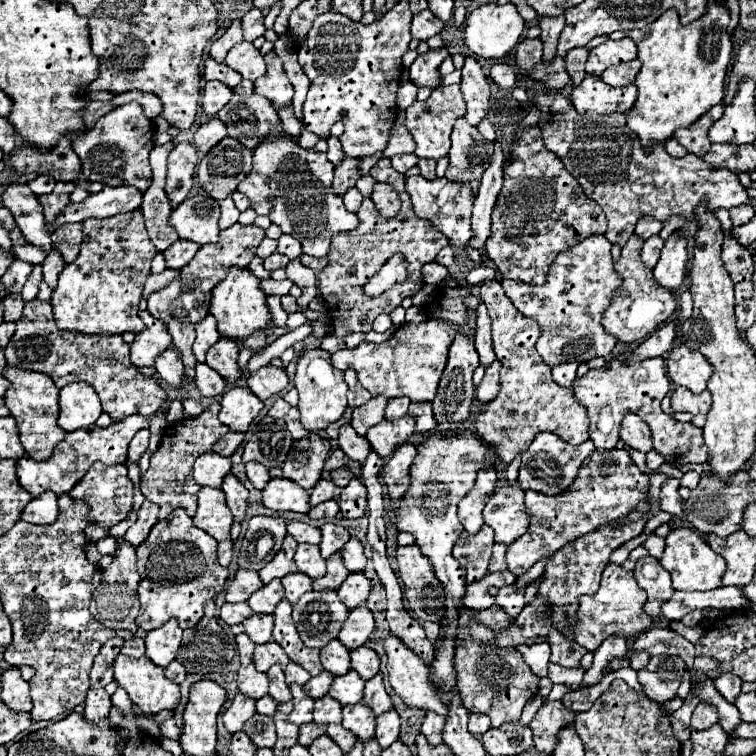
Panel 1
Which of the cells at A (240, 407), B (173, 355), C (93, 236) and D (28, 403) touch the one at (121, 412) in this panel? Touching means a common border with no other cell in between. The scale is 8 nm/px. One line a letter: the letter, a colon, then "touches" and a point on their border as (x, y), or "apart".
A: apart
B: touches (160, 380)
C: touches (83, 333)
D: touches (35, 371)

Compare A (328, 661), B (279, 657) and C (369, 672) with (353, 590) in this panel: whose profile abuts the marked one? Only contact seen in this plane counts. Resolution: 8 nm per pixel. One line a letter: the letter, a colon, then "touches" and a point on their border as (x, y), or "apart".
A: apart
B: apart
C: apart

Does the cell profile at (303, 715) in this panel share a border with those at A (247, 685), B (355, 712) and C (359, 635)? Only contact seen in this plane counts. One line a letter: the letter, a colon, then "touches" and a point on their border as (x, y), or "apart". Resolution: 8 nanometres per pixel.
A: apart
B: apart
C: apart

